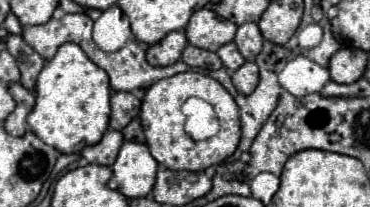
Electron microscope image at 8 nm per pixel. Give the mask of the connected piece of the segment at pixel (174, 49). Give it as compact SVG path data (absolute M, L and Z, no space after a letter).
M182 30L170 32L160 42L148 46L146 60L152 66L168 66L168 64L174 64L174 62L180 60L182 50L186 48L186 44L188 44L188 40L186 40L186 34Z

